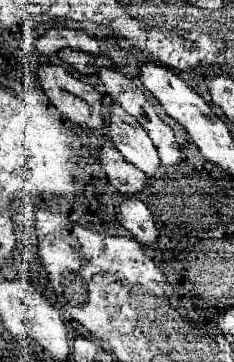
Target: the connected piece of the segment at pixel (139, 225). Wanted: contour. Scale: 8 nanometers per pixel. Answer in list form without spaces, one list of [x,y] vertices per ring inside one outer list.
[[[125,199],[117,207],[117,221],[133,233],[133,237],[143,245],[153,245],[157,239],[157,227],[151,211],[141,199]]]

